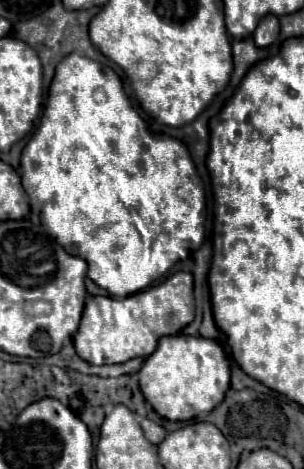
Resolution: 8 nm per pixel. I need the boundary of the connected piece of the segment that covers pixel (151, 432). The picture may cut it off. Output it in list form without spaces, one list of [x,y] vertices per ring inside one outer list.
[[[140,419],[140,425],[142,425],[142,431],[144,431],[146,439],[150,443],[154,443],[154,445],[158,445],[166,437],[164,427],[158,425],[158,423],[154,423],[154,421],[150,421],[150,419]]]

